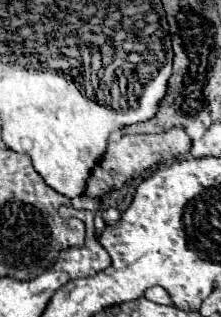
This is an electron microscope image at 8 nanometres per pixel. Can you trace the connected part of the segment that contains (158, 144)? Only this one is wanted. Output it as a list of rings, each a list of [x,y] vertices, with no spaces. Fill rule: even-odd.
[[[179,126],[161,132],[161,134],[133,134],[133,136],[121,136],[121,140],[117,142],[109,142],[105,156],[95,164],[91,178],[87,182],[87,190],[85,194],[89,196],[105,196],[111,192],[111,188],[121,188],[129,178],[133,178],[135,174],[141,174],[143,170],[157,166],[161,162],[167,160],[175,160],[179,156],[187,156],[191,148],[191,138],[187,136],[187,132]]]

